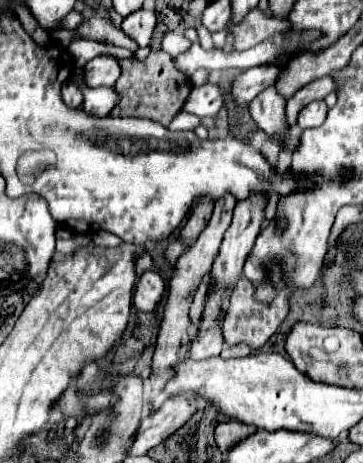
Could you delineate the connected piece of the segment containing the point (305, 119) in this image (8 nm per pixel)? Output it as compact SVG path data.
M312 101L300 115L298 115L298 127L300 129L310 129L310 127L320 127L326 119L326 103L320 101Z

